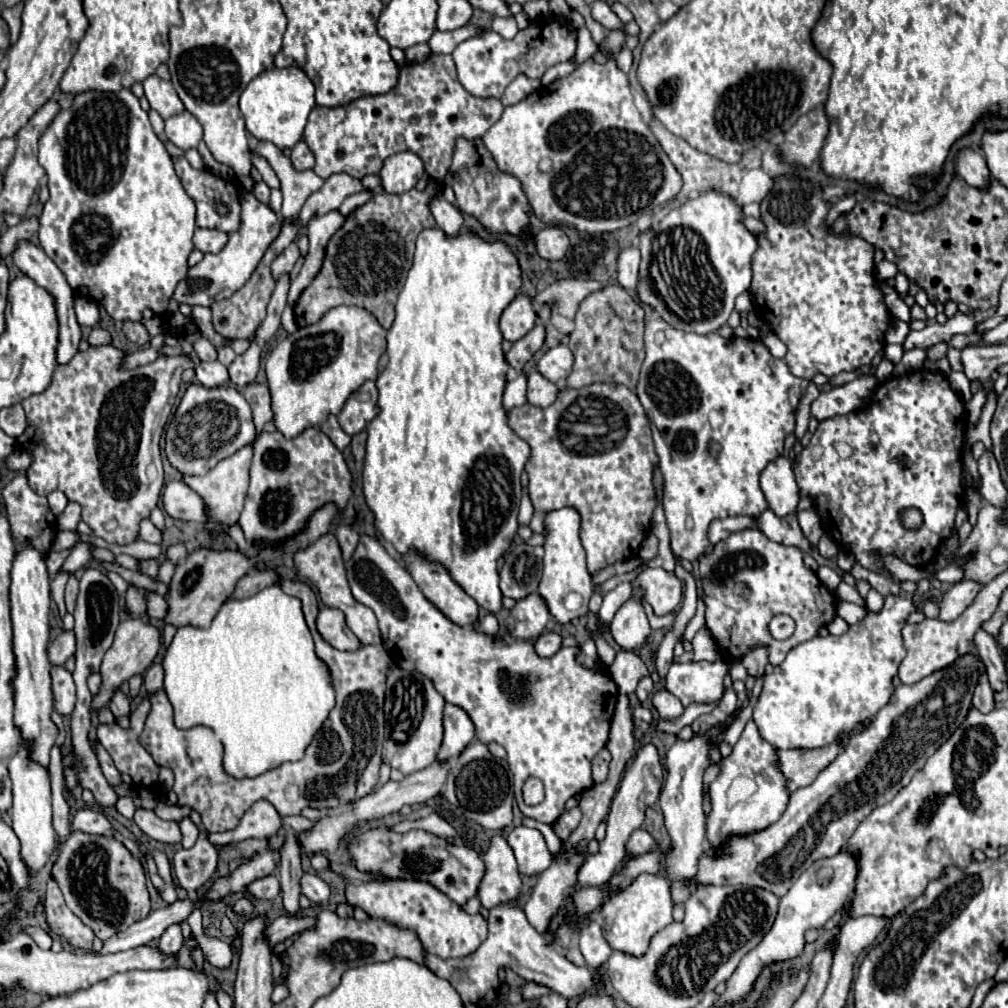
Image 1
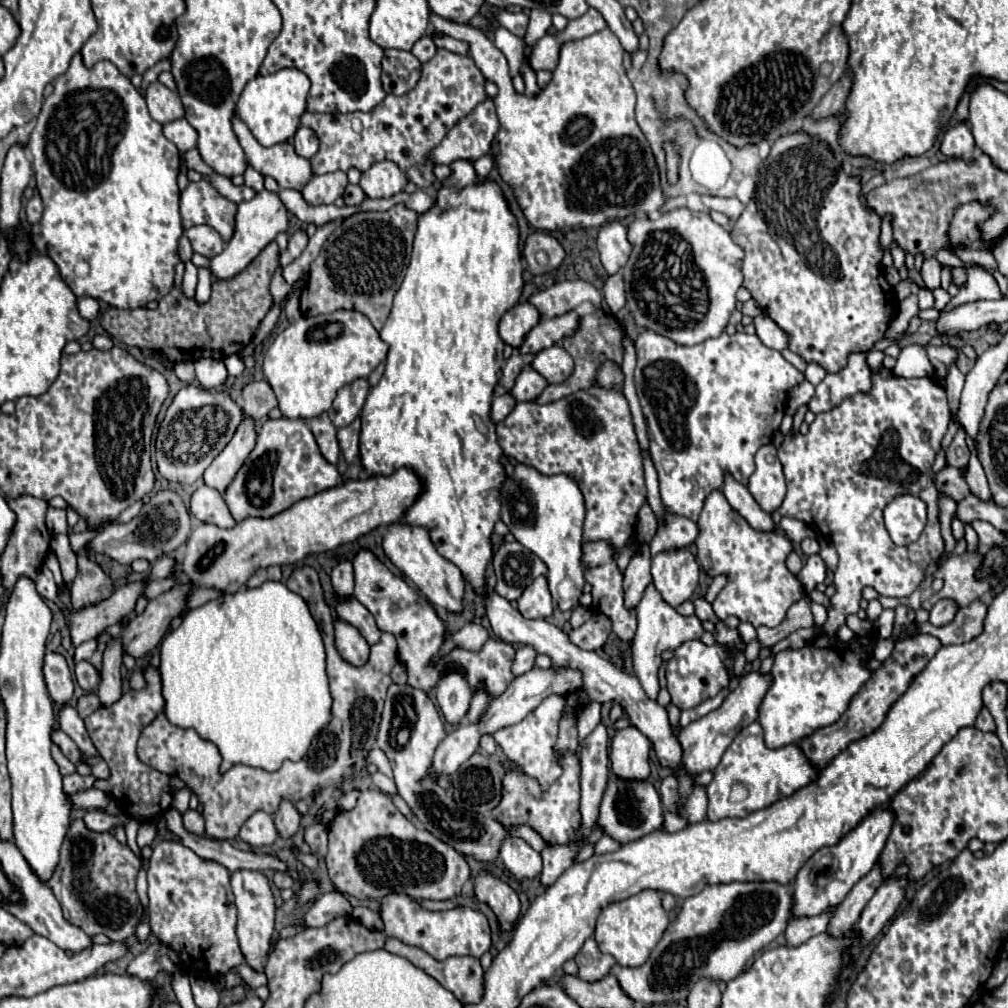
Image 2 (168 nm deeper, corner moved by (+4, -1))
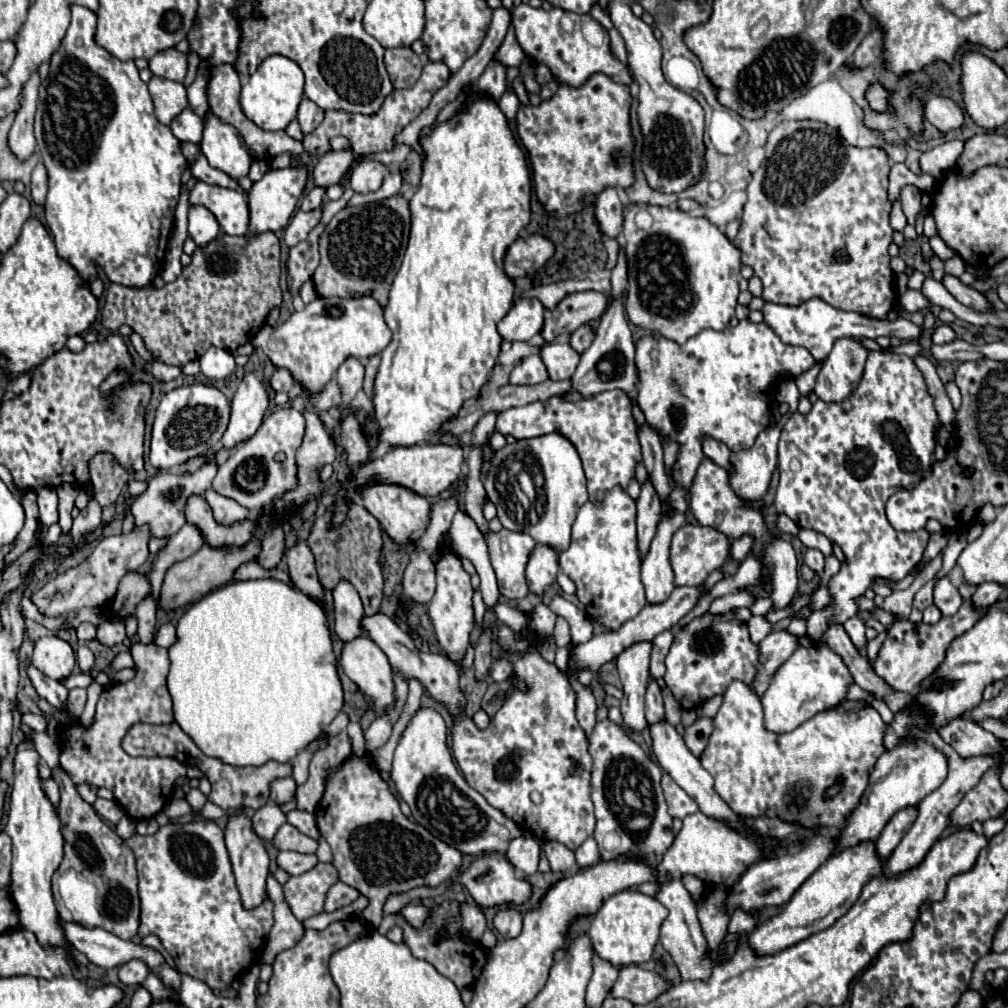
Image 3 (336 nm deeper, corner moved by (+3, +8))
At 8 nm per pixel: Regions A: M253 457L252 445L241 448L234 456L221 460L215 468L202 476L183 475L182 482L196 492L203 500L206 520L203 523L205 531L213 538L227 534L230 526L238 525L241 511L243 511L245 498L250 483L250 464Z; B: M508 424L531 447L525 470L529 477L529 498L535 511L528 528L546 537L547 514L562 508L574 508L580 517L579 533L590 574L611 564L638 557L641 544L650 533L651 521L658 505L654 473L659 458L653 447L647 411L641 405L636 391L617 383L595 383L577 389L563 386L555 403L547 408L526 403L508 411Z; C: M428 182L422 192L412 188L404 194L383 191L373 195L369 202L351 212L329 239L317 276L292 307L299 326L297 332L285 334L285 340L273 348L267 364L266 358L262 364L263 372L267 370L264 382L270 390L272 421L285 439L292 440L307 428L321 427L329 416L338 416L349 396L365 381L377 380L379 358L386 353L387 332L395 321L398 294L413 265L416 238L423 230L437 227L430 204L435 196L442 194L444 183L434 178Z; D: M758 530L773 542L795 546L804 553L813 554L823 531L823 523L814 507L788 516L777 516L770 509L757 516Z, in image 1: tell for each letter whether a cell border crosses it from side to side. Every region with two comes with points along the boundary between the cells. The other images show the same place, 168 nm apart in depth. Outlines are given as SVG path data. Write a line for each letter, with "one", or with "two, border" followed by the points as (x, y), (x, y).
A: one
B: one
C: two, border (299, 327), (316, 322), (331, 307), (351, 304), (364, 307), (387, 329)
D: two, border (796, 514), (798, 526), (802, 534), (814, 547)

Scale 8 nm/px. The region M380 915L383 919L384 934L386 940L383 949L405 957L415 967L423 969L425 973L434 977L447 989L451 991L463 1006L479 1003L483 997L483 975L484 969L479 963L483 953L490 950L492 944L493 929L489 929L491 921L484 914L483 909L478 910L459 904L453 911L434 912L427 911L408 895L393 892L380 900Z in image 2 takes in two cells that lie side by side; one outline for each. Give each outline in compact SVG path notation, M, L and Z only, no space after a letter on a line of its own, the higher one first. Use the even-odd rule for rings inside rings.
M393 892L391 895L387 895L387 897L380 900L380 905L379 912L383 919L384 934L386 937L393 937L395 939L399 939L399 941L403 941L406 945L419 947L419 949L423 949L423 951L426 951L431 955L431 957L434 957L434 959L437 959L438 961L445 960L453 956L470 956L480 958L483 953L490 950L493 929L489 929L489 924L492 925L492 923L481 908L475 910L471 907L466 907L465 904L459 904L459 906L457 906L453 911L427 911L424 910L416 900L413 900L413 898L396 892Z
M386 937L384 947L389 953L394 953L394 955L399 955L399 957L405 957L408 961L411 961L415 967L423 969L425 973L434 977L447 989L451 991L453 995L457 998L457 1001L461 1002L463 1006L472 1005L474 1003L479 1003L483 997L483 975L484 969L479 963L479 959L470 956L453 956L445 960L438 961L431 957L429 953L419 949L419 947L413 947L411 945L406 945L403 941L395 939L393 937Z

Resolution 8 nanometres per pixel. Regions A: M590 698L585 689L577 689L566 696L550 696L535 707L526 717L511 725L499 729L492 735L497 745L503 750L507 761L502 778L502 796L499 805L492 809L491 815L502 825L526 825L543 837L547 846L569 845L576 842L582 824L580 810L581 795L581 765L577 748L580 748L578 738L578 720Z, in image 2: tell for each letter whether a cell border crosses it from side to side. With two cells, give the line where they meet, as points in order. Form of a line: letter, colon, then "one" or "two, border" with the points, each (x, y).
A: two, border (566, 696), (553, 747), (562, 773), (543, 789), (534, 777), (507, 762)

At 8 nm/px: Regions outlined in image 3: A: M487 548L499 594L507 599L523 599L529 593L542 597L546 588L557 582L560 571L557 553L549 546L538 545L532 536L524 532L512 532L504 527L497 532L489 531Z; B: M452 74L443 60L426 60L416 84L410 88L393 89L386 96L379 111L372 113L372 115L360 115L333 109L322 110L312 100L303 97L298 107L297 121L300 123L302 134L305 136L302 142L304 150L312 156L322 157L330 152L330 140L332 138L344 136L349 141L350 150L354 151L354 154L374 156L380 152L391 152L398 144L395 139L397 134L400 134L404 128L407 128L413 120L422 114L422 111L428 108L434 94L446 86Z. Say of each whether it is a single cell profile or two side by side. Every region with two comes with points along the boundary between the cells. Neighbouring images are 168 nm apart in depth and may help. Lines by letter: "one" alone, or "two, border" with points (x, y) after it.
A: two, border (539, 545), (531, 552), (524, 570), (529, 592)
B: two, border (325, 110), (322, 121), (305, 136)

